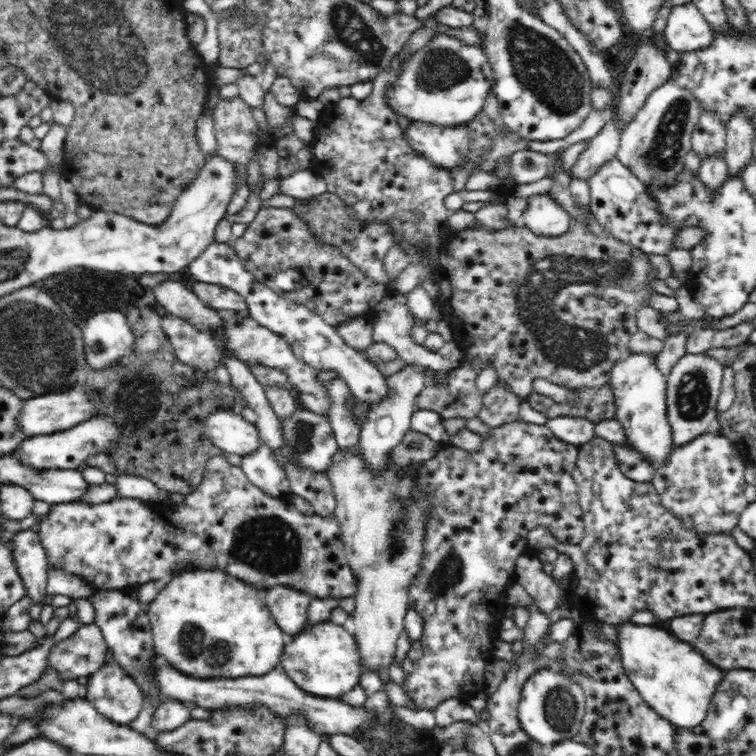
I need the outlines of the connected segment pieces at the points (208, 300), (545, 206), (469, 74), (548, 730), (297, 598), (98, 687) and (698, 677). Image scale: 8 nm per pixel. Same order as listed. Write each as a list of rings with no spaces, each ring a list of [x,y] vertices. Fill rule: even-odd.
[[[196,281],[192,286],[192,293],[195,293],[206,306],[226,314],[238,311],[246,313],[248,310],[248,305],[242,296],[218,284]]]
[[[549,195],[530,197],[522,211],[525,226],[537,236],[554,238],[568,232],[572,217]]]
[[[445,32],[434,35],[418,52],[410,54],[402,62],[397,59],[395,62],[397,62],[398,76],[388,92],[390,109],[394,114],[402,114],[410,119],[422,119],[426,123],[438,123],[450,127],[454,124],[470,122],[483,110],[486,96],[490,95],[493,88],[494,73],[489,56],[482,48],[468,46],[453,36],[447,36]]]
[[[558,666],[536,669],[524,682],[518,706],[518,719],[522,729],[539,744],[556,746],[564,740],[579,737],[586,713],[586,696],[582,685],[566,677]]]
[[[274,585],[266,592],[266,604],[278,626],[286,634],[296,635],[308,626],[313,597],[284,585]]]
[[[106,662],[87,678],[85,700],[99,714],[122,726],[129,726],[142,711],[143,692],[117,662]]]
[[[626,620],[618,625],[618,640],[616,640],[615,646],[617,650],[620,650],[622,664],[631,683],[638,689],[643,700],[646,700],[647,704],[660,716],[673,722],[673,725],[680,730],[695,728],[706,719],[715,696],[714,692],[717,692],[717,688],[724,678],[724,670],[706,660],[704,655],[692,644],[681,641],[677,636],[657,625],[640,626]]]

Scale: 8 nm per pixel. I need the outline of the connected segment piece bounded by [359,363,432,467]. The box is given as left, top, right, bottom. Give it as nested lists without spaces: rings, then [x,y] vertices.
[[[406,363],[406,366],[392,374],[387,378],[389,384],[390,395],[382,400],[378,407],[374,407],[372,411],[367,412],[365,421],[361,424],[359,434],[360,447],[362,447],[362,455],[374,465],[381,467],[385,460],[389,457],[389,452],[403,439],[403,436],[411,428],[411,416],[415,413],[414,400],[418,394],[424,390],[430,369],[414,364]]]

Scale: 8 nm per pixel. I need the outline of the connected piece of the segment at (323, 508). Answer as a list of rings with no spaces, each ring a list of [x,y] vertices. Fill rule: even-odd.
[[[286,464],[283,468],[290,483],[290,492],[310,501],[320,517],[334,515],[334,491],[324,472],[313,472]]]

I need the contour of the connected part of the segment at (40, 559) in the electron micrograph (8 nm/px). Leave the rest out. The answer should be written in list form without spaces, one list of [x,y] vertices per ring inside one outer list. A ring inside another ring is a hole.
[[[26,530],[15,532],[10,537],[13,557],[25,584],[26,595],[32,599],[34,606],[37,602],[45,602],[49,568],[44,545],[40,543],[40,535]]]

